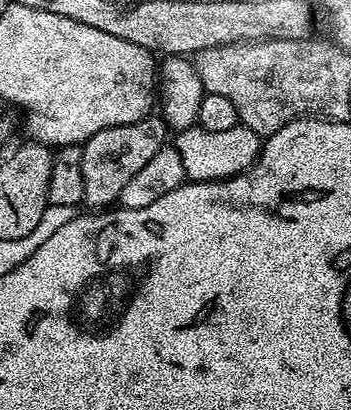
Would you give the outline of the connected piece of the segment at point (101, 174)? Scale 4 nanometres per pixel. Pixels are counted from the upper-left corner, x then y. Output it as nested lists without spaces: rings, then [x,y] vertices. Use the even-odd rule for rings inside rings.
[[[160,116],[141,118],[135,124],[123,124],[115,128],[103,128],[103,132],[95,132],[81,146],[83,156],[83,192],[84,205],[89,208],[109,208],[120,199],[123,187],[131,181],[135,172],[140,172],[166,145],[167,127]]]

